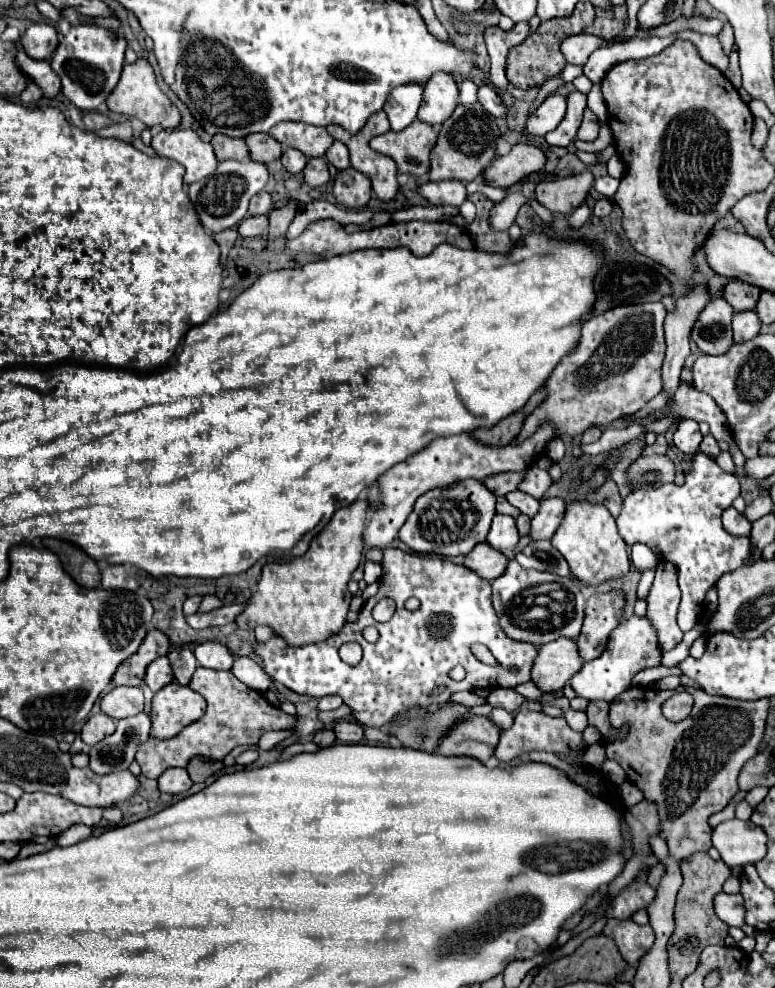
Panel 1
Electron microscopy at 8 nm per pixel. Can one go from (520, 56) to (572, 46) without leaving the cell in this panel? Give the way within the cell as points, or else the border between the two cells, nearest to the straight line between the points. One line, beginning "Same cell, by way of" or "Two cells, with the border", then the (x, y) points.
Two cells, with the border (568, 64), (567, 60), (565, 59), (565, 56), (561, 53), (559, 45), (567, 37), (570, 37), (571, 35), (576, 35), (577, 33)

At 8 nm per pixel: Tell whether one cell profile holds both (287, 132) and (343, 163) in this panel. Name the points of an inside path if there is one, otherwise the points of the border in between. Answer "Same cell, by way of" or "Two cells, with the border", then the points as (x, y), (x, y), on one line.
Two cells, with the border (324, 157), (325, 153), (328, 151), (328, 148), (331, 147), (331, 145), (333, 145), (333, 143), (336, 140)

